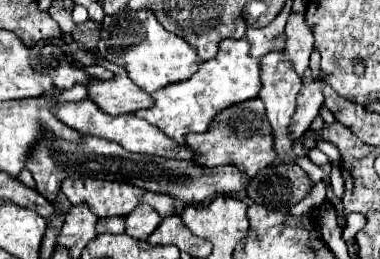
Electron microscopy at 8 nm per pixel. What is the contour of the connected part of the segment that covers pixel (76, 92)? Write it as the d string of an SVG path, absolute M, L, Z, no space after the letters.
M77 84L71 90L65 90L65 92L61 92L57 96L59 102L65 102L65 100L81 100L81 98L87 98L87 90L85 90L83 84Z

